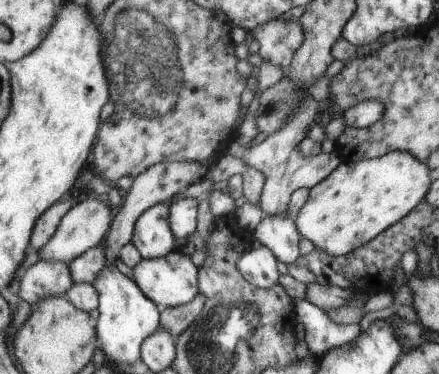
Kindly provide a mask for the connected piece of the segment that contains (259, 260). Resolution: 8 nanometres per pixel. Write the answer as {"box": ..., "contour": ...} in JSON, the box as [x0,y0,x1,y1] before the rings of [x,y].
{"box":[236,244,280,289],"contour":[[[264,244],[258,249],[246,251],[240,260],[236,262],[238,272],[245,278],[258,286],[258,288],[268,289],[272,286],[275,277],[280,275],[278,272],[278,260],[274,256],[274,252],[270,252],[270,248],[266,248]]]}

